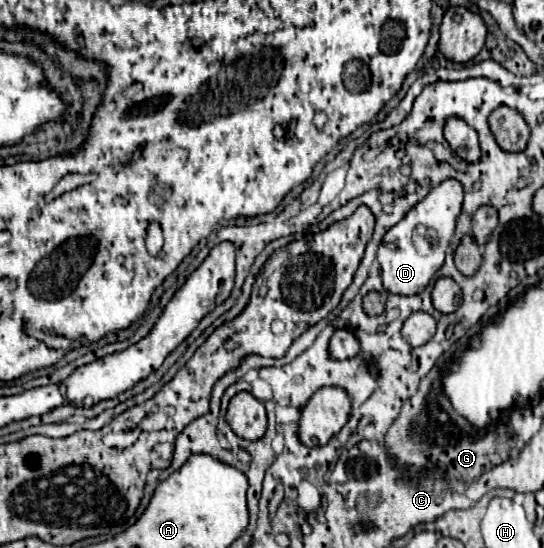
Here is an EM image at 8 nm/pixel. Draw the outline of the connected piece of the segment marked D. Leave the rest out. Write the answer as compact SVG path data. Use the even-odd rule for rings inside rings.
M446 179L434 187L426 199L408 211L408 215L386 231L378 247L378 263L384 289L394 295L418 295L426 289L428 281L442 267L446 249L454 235L456 217L460 215L464 199L464 189L460 181ZM422 227L422 229L418 229Z

